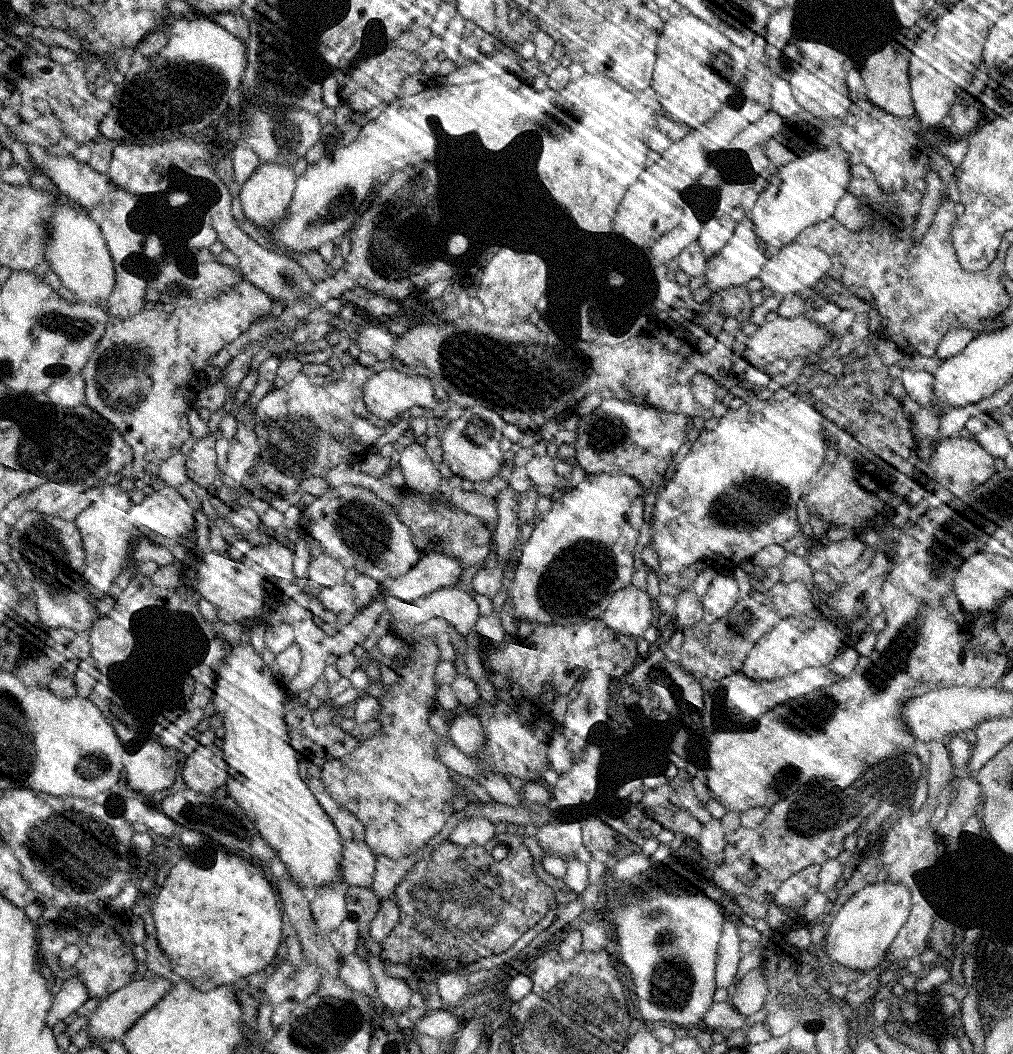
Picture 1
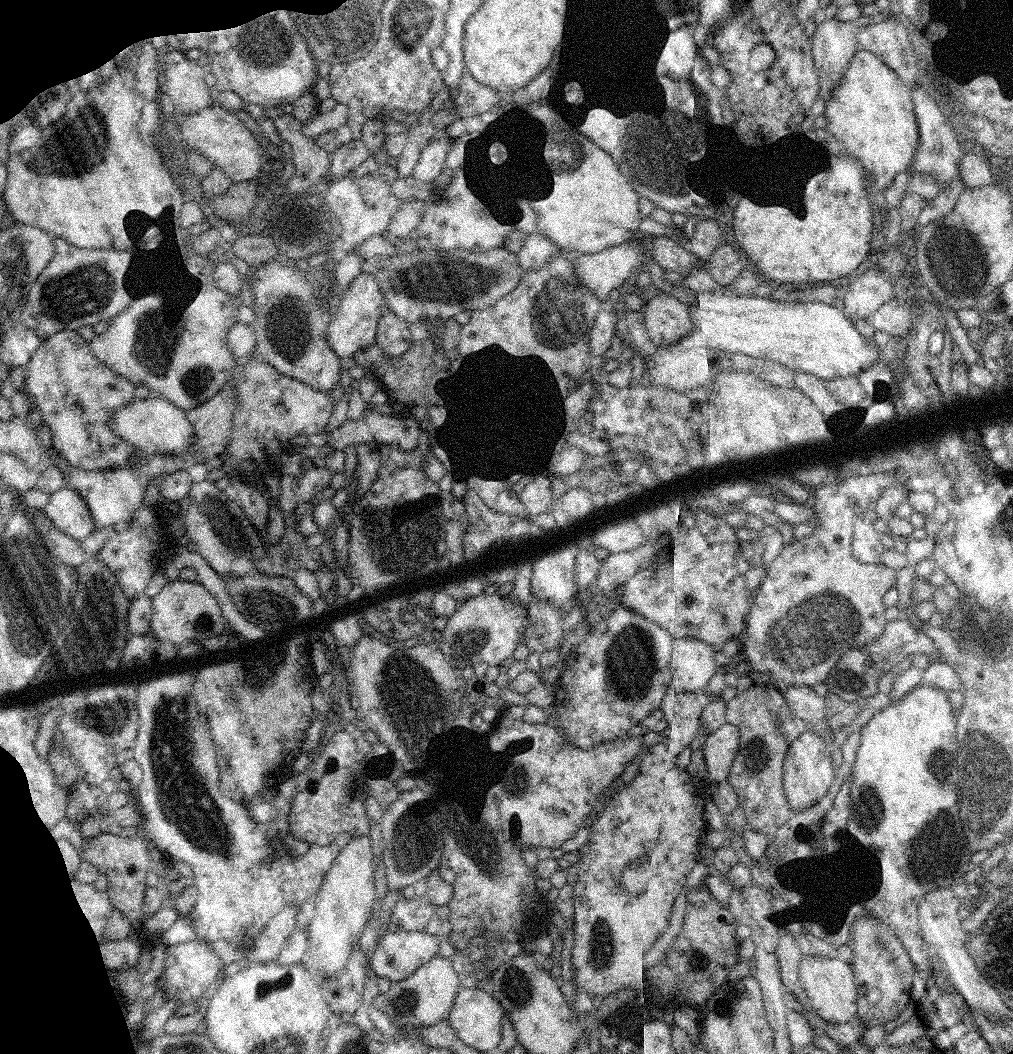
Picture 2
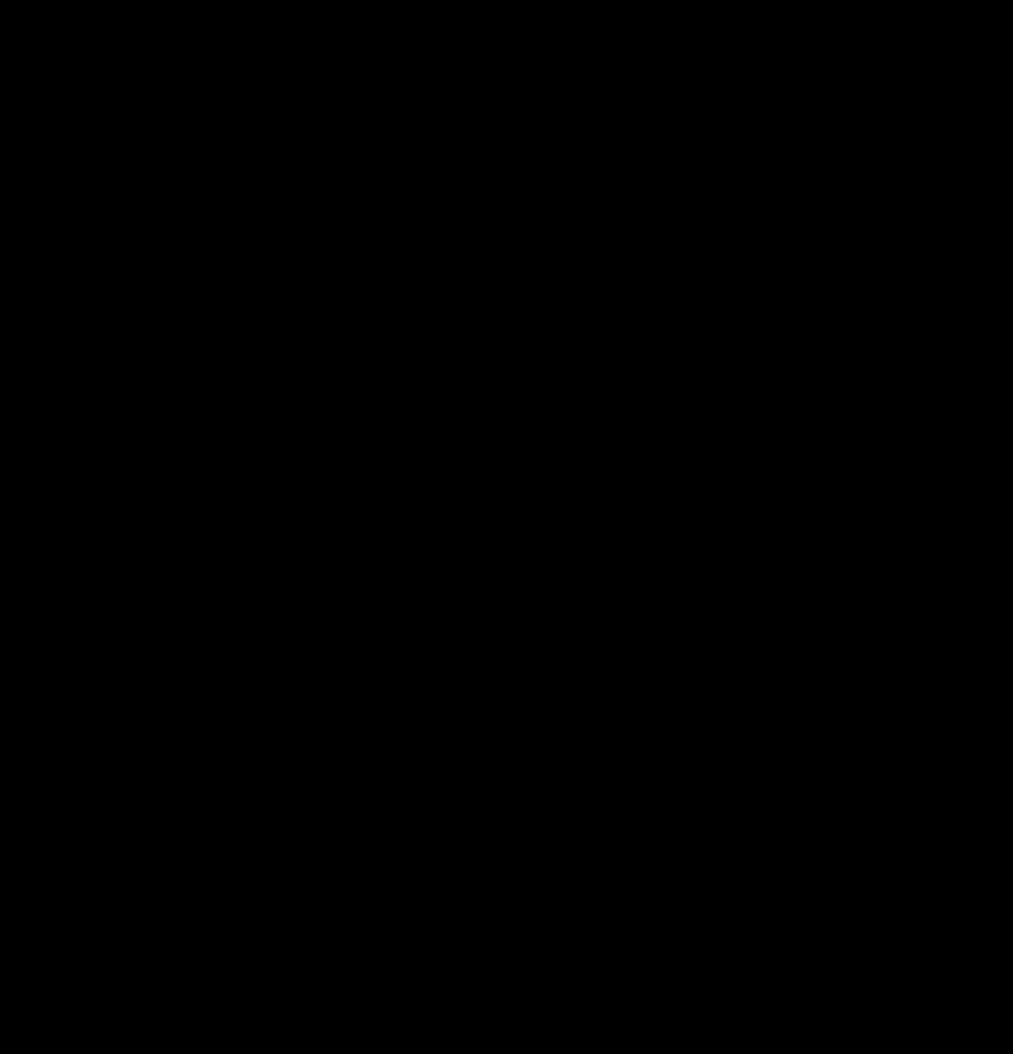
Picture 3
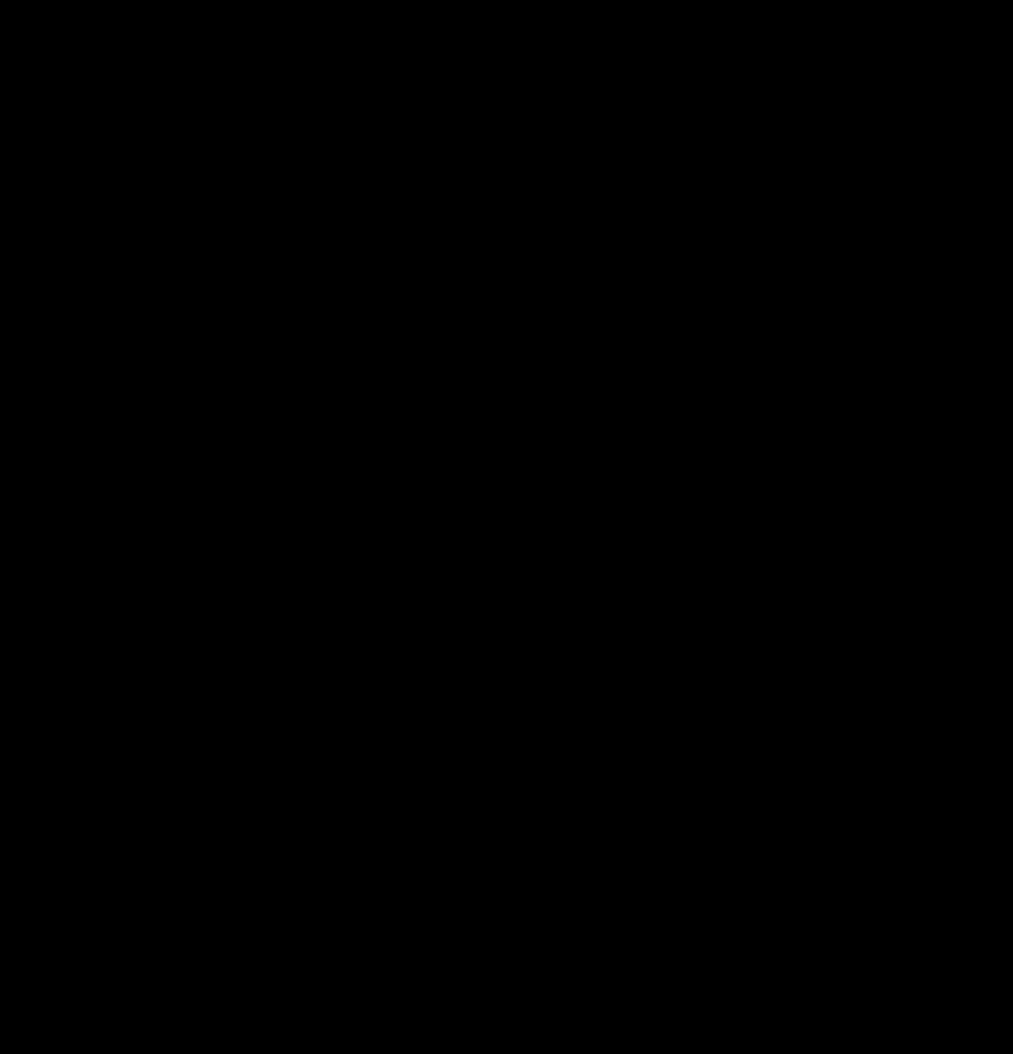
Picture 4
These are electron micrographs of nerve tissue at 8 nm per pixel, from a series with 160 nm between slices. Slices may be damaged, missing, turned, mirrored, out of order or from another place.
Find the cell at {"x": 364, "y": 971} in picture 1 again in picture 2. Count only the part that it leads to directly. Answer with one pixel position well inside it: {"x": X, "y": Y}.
{"x": 893, "y": 317}

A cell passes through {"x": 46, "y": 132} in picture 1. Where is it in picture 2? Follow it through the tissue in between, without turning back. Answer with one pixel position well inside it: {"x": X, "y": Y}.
{"x": 18, "y": 475}

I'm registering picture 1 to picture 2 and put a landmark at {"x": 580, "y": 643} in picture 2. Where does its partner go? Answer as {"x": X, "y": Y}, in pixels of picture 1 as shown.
{"x": 537, "y": 541}

